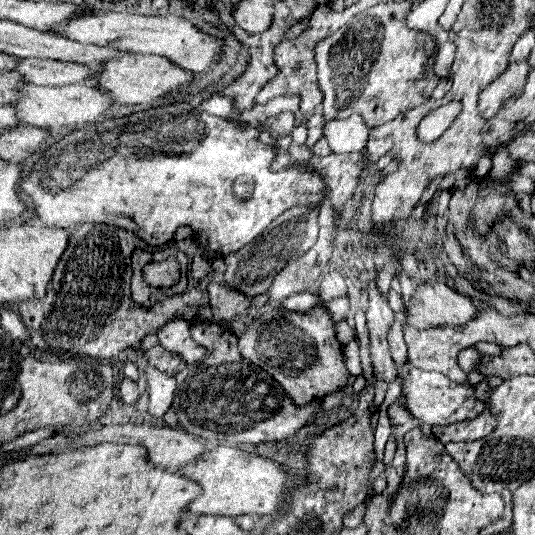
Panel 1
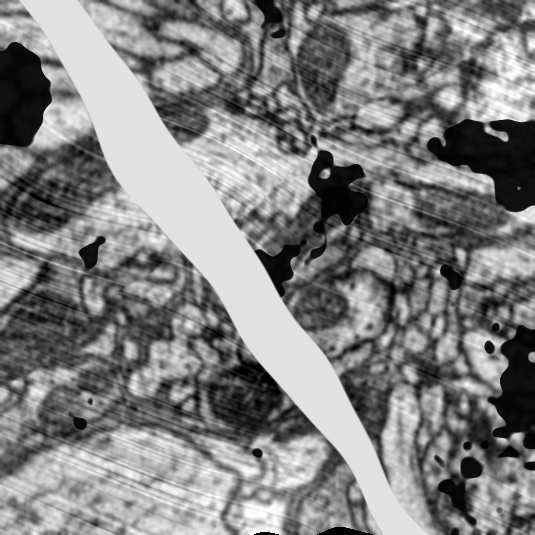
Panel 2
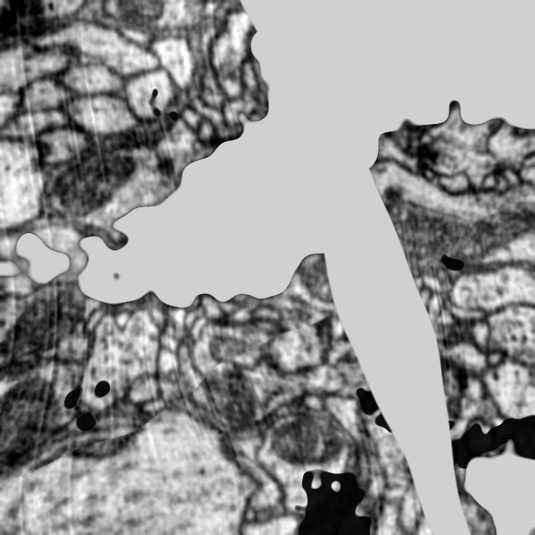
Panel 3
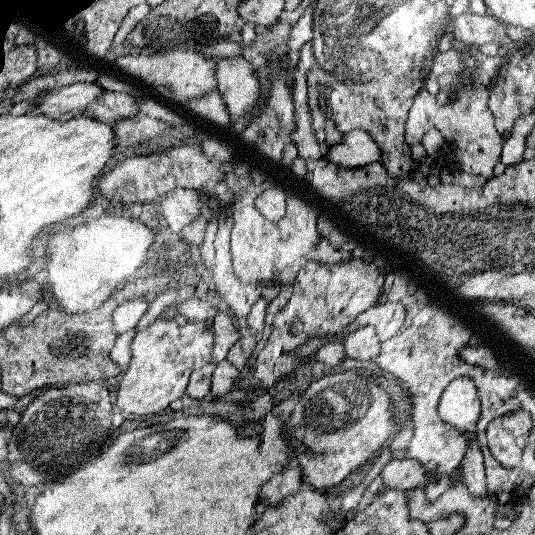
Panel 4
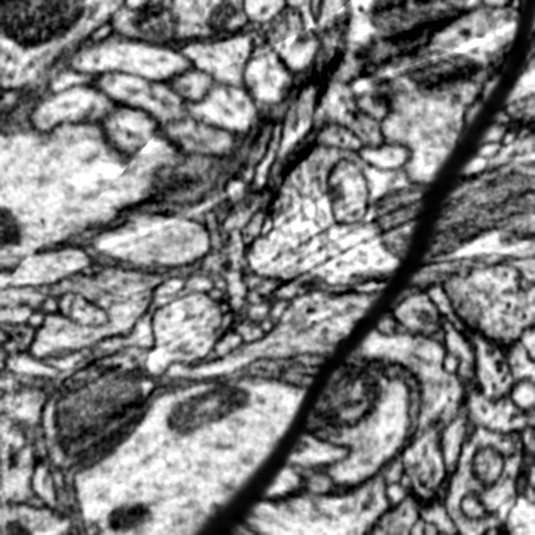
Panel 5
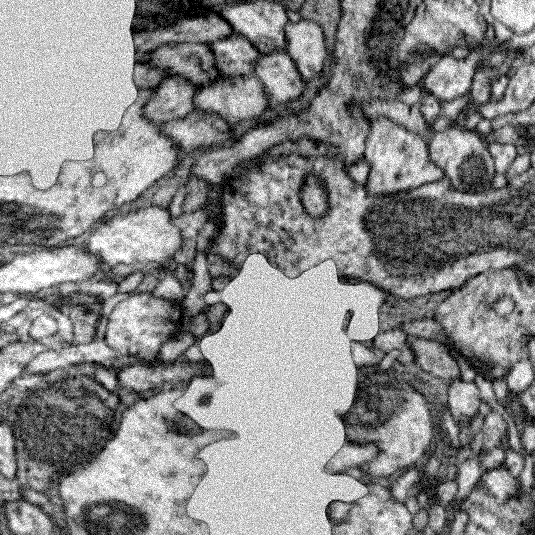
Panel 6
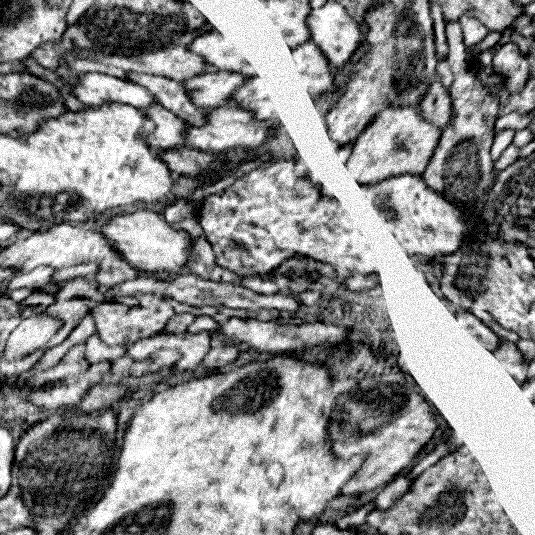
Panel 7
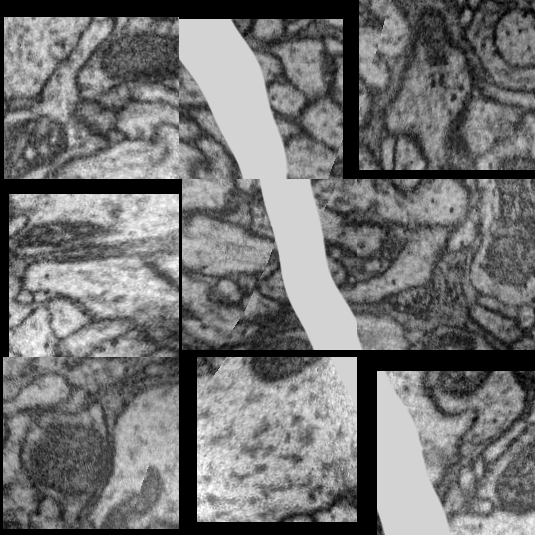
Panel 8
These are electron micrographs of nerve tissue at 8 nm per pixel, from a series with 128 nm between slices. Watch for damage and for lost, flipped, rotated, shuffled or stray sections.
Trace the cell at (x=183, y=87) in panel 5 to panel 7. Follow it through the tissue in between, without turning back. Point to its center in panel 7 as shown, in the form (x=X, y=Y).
(x=213, y=89)

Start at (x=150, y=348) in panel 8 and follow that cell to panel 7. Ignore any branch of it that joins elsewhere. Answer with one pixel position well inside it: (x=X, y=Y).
(x=178, y=324)

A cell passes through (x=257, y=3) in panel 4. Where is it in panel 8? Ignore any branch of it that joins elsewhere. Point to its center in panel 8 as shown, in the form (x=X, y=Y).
(x=268, y=28)

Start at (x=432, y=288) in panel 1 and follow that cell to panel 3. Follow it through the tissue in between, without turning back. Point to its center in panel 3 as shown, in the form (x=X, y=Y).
(x=487, y=291)

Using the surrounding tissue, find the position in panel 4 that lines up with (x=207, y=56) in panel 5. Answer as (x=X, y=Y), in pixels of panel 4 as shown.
(x=194, y=63)

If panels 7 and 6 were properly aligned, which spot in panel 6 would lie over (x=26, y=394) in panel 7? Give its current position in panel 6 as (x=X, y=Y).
(x=44, y=372)

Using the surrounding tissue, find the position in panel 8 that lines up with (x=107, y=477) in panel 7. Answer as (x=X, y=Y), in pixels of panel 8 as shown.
(x=96, y=468)

